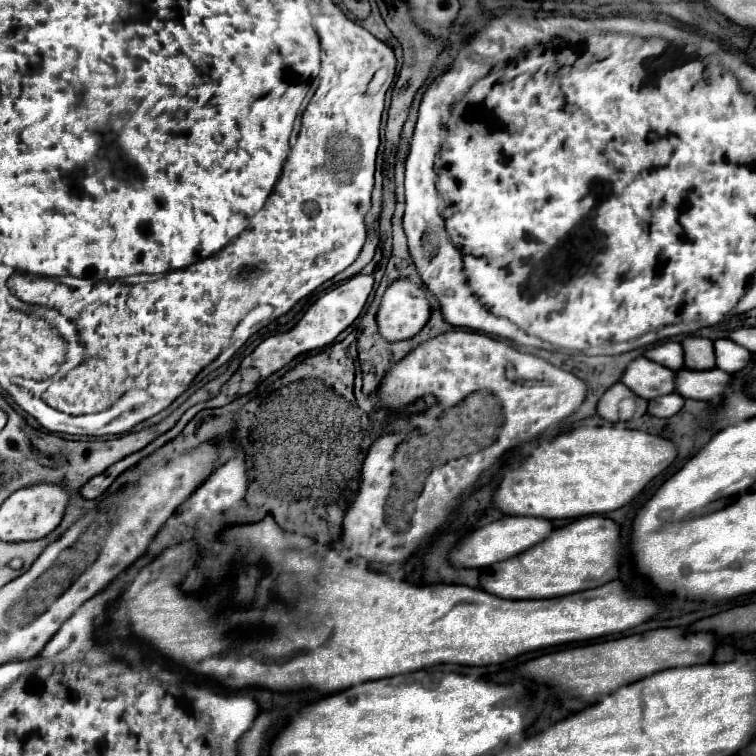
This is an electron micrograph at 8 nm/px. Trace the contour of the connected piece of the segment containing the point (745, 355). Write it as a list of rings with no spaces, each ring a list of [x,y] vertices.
[[[730,339],[714,341],[714,353],[716,353],[716,367],[728,373],[742,371],[752,359],[752,353],[748,349]]]

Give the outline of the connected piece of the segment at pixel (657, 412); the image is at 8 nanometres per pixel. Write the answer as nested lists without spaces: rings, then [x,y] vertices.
[[[670,393],[668,397],[658,397],[656,401],[650,401],[648,413],[654,417],[668,419],[668,417],[676,415],[682,407],[684,407],[684,397],[680,397],[678,393]]]

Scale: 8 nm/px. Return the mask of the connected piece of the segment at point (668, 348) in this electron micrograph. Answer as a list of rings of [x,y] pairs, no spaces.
[[[666,341],[662,345],[648,349],[646,357],[668,367],[668,369],[672,369],[672,371],[678,371],[684,367],[684,349],[678,341]]]

